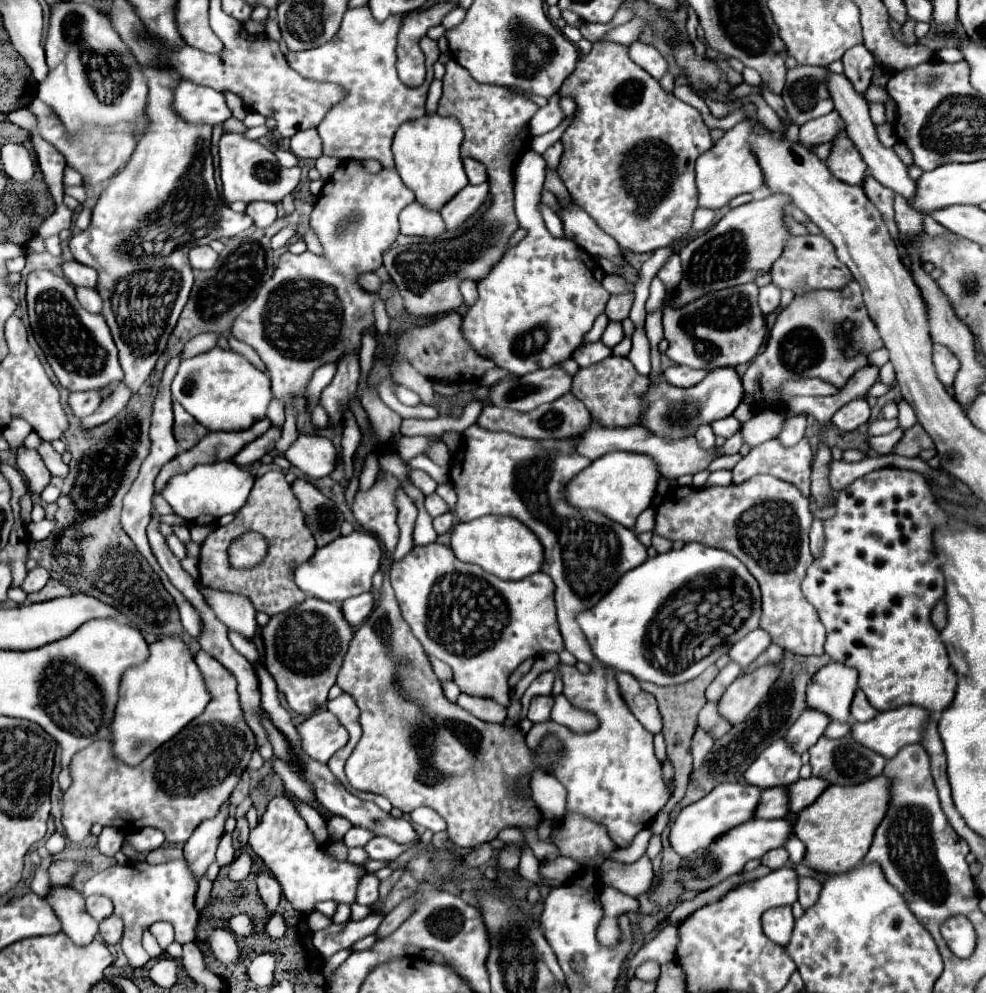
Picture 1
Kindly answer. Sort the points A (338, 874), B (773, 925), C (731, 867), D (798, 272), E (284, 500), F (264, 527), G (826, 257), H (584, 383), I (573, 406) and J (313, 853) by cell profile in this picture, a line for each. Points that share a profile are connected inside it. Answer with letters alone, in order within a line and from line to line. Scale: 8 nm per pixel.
A J
B
C
D G
E F
H
I

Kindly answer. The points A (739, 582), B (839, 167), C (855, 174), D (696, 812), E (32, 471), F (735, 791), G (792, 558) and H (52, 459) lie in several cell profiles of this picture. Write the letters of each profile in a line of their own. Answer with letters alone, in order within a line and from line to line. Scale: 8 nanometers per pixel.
A
B C
D F
E
G
H

